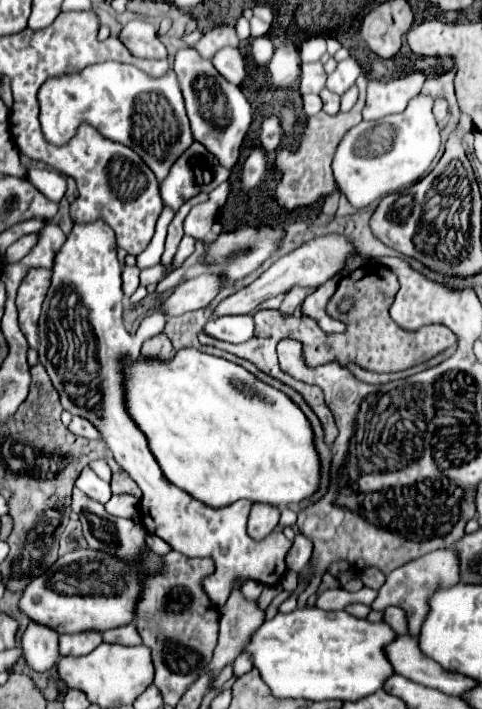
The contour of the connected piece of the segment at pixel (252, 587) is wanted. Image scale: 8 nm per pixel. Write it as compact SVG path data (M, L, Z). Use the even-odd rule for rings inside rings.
M248 581L248 583L244 583L244 587L242 587L242 595L244 595L248 601L256 601L256 599L260 597L262 589L264 589L264 585L260 585L258 581Z

